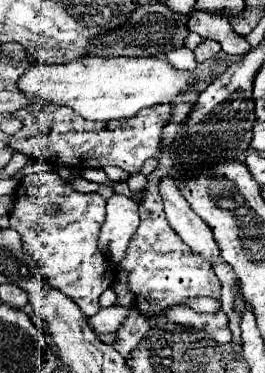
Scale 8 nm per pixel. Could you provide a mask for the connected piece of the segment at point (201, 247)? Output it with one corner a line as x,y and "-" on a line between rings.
164,179
160,185
160,193
164,199
164,213
172,229
176,229
176,233
192,249
192,253
202,257
204,261
214,261
216,257
220,257
220,249
210,227
190,209
188,201
182,197
174,181

